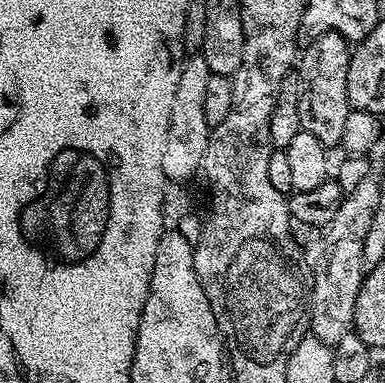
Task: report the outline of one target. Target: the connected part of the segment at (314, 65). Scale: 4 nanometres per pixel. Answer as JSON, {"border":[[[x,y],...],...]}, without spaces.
{"border":[[[326,33],[317,39],[307,41],[297,57],[301,111],[299,127],[302,132],[316,137],[324,147],[338,146],[342,142],[345,119],[349,119],[353,112],[349,103],[351,50],[352,46],[340,33]]]}

